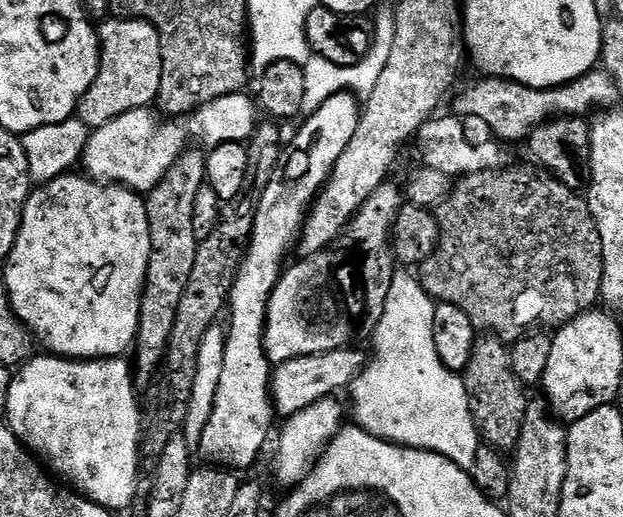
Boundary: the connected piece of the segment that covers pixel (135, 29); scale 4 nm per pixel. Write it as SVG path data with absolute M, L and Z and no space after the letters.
M109 18L97 27L101 48L95 82L78 106L78 116L90 130L120 117L130 110L149 107L160 93L160 36L144 20Z

